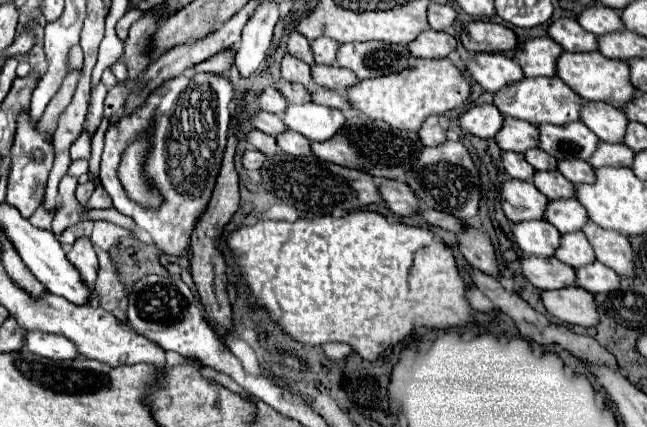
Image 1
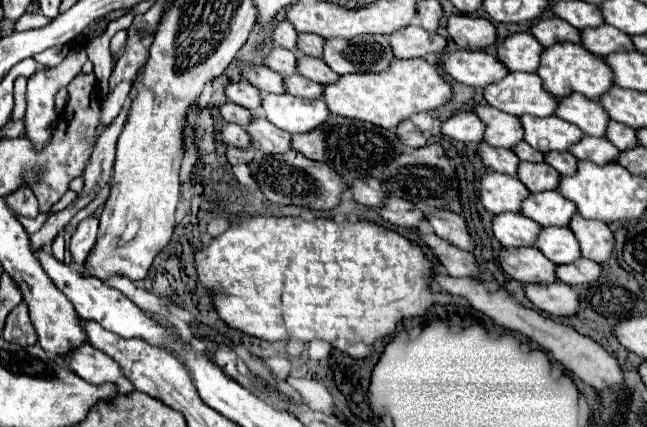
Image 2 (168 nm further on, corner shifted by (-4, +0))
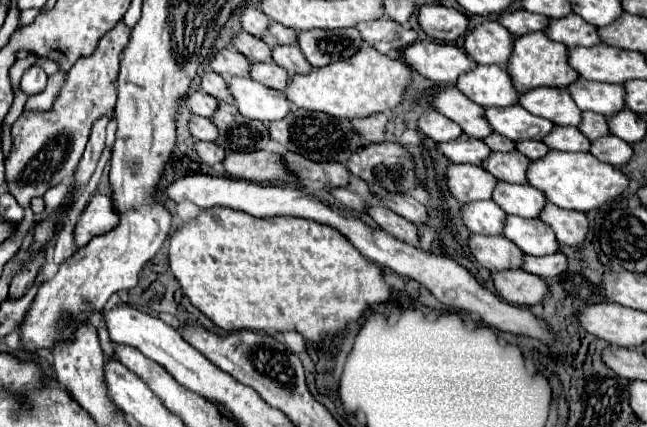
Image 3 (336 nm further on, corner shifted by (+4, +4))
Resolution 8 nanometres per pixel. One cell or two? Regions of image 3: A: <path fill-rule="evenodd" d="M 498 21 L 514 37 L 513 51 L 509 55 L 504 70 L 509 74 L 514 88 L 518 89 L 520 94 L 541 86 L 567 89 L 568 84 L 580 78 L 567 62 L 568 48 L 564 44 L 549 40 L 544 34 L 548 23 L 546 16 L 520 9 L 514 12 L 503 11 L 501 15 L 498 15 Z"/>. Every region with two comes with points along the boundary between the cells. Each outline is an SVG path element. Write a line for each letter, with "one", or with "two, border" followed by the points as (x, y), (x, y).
A: two, border (543, 31), (531, 31), (514, 37)

